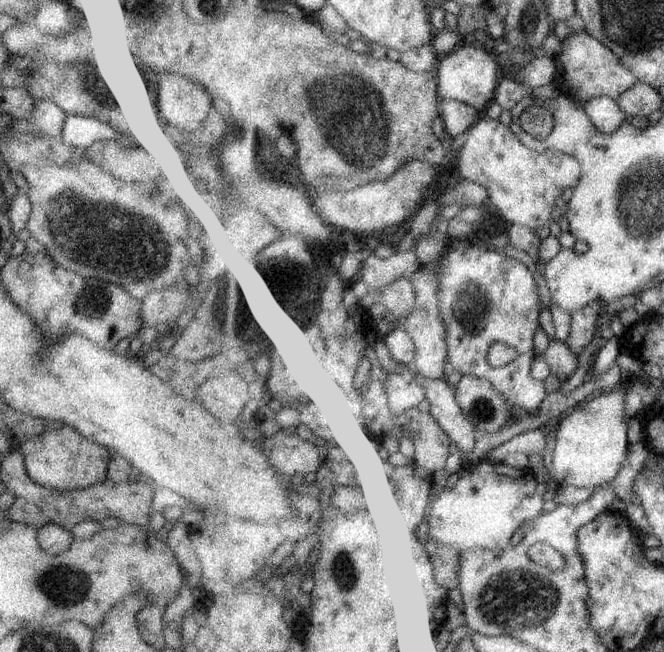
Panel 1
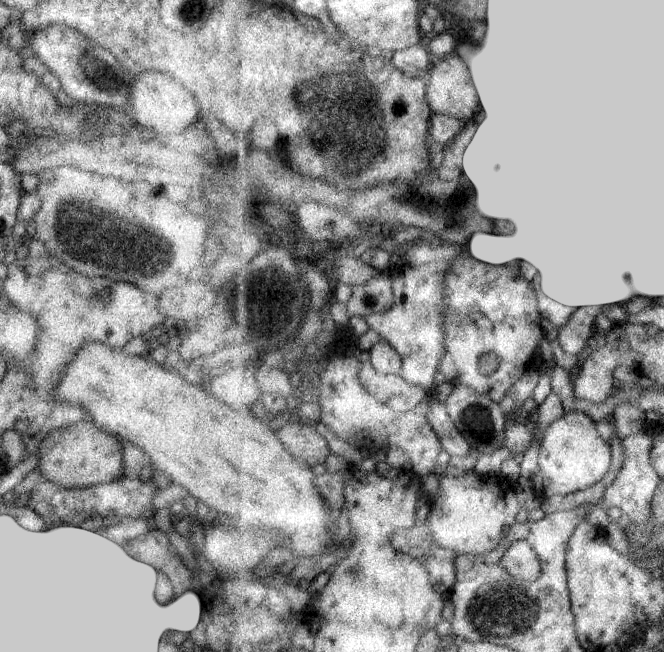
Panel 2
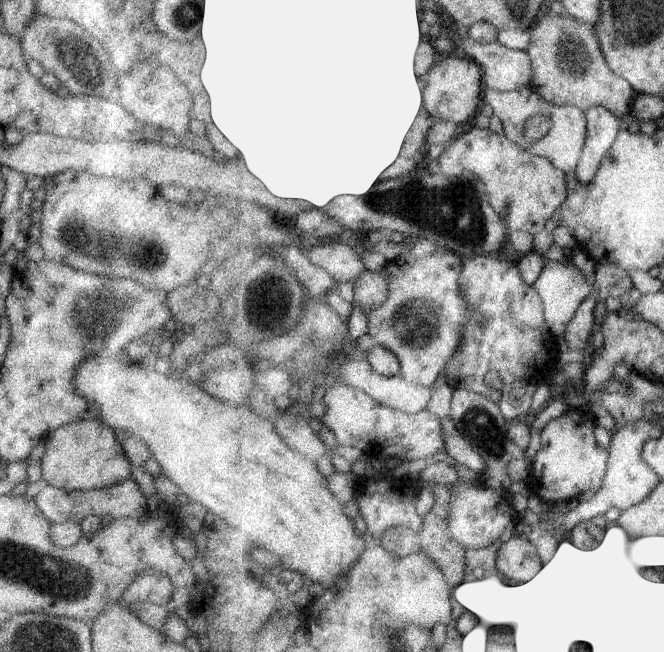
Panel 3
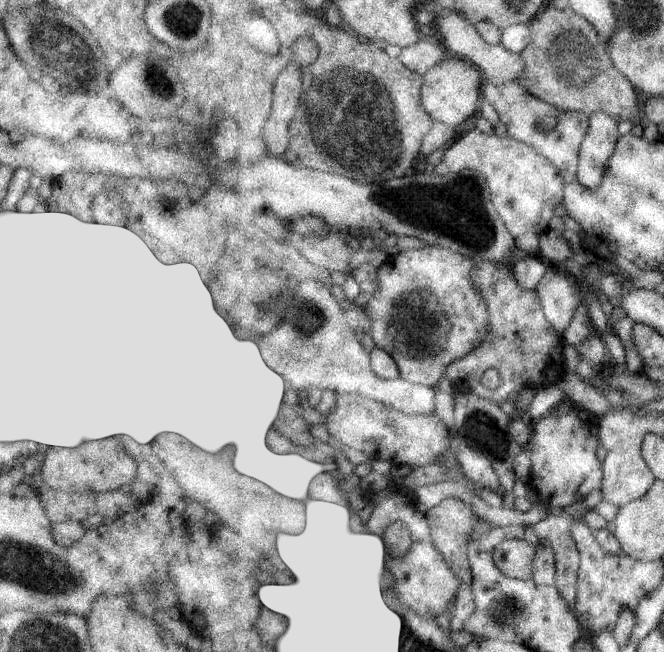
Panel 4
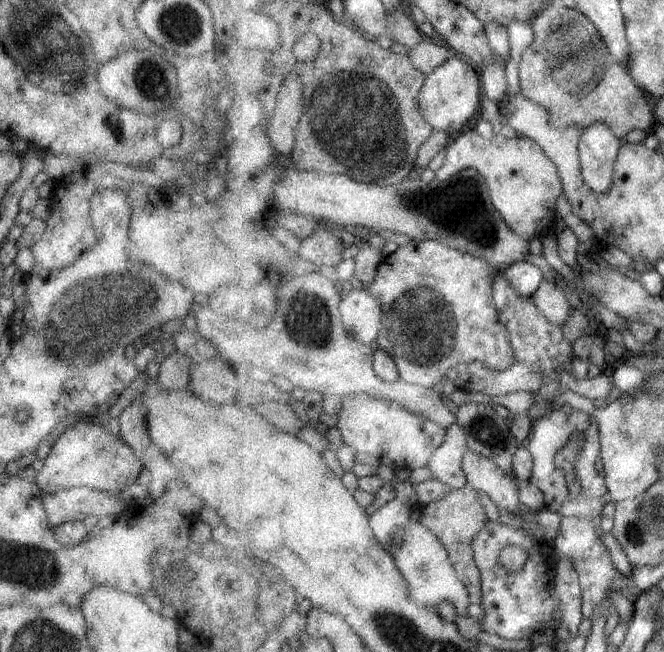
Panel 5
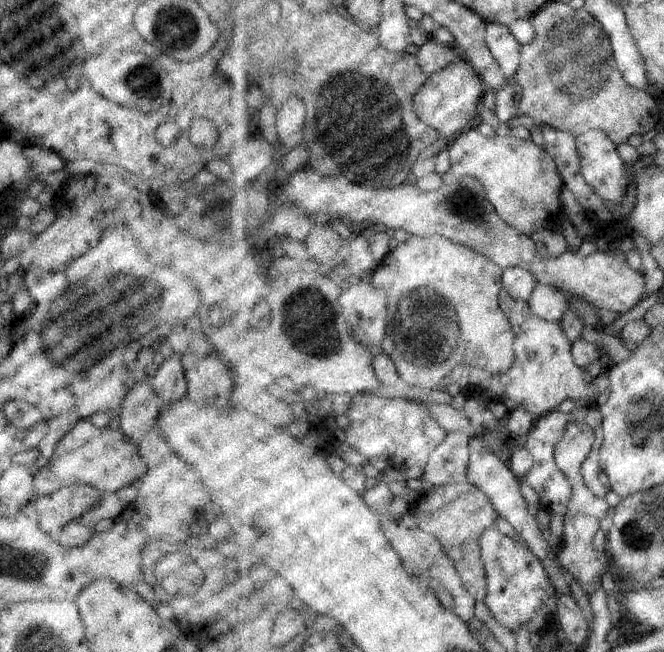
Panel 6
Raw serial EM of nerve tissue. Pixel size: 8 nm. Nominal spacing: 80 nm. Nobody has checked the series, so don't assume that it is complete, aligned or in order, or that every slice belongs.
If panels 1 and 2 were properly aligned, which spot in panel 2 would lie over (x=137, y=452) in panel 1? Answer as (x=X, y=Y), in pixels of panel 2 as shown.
(x=150, y=445)

